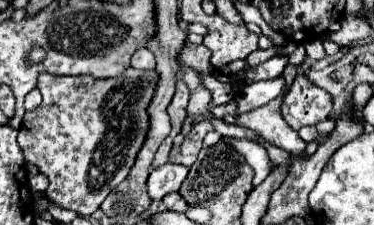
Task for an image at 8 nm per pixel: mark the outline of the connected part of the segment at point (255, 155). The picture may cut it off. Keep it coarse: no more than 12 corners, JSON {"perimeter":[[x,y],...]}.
{"perimeter":[[222,138],[256,172],[258,186],[272,170],[272,162],[262,144],[250,140]]}

